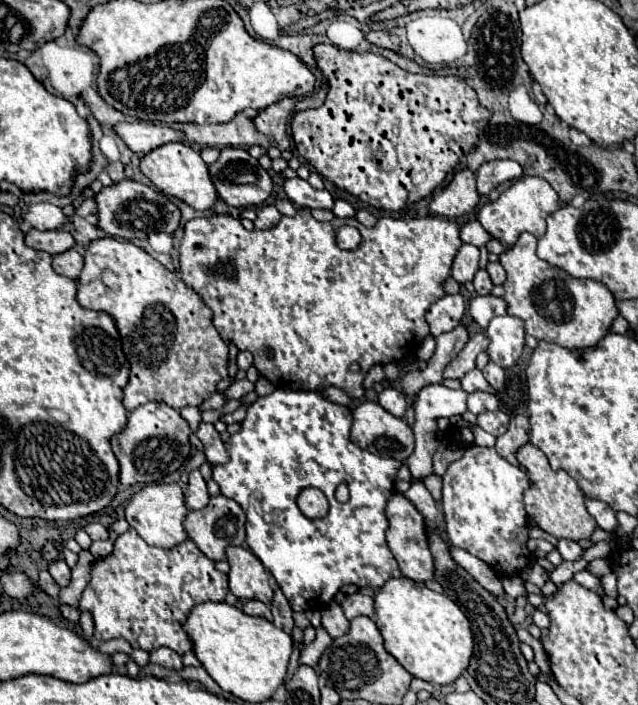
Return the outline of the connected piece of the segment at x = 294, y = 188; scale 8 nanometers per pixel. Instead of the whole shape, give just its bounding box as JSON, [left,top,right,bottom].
[283,178,333,208]

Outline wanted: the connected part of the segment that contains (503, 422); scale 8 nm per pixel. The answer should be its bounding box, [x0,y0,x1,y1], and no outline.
[477,410,509,436]

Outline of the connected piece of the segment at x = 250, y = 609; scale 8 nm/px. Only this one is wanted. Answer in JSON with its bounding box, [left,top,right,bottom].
[241,600,271,620]

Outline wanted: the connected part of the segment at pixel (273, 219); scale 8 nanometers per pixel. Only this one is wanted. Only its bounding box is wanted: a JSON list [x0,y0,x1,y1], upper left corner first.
[255,204,281,230]

